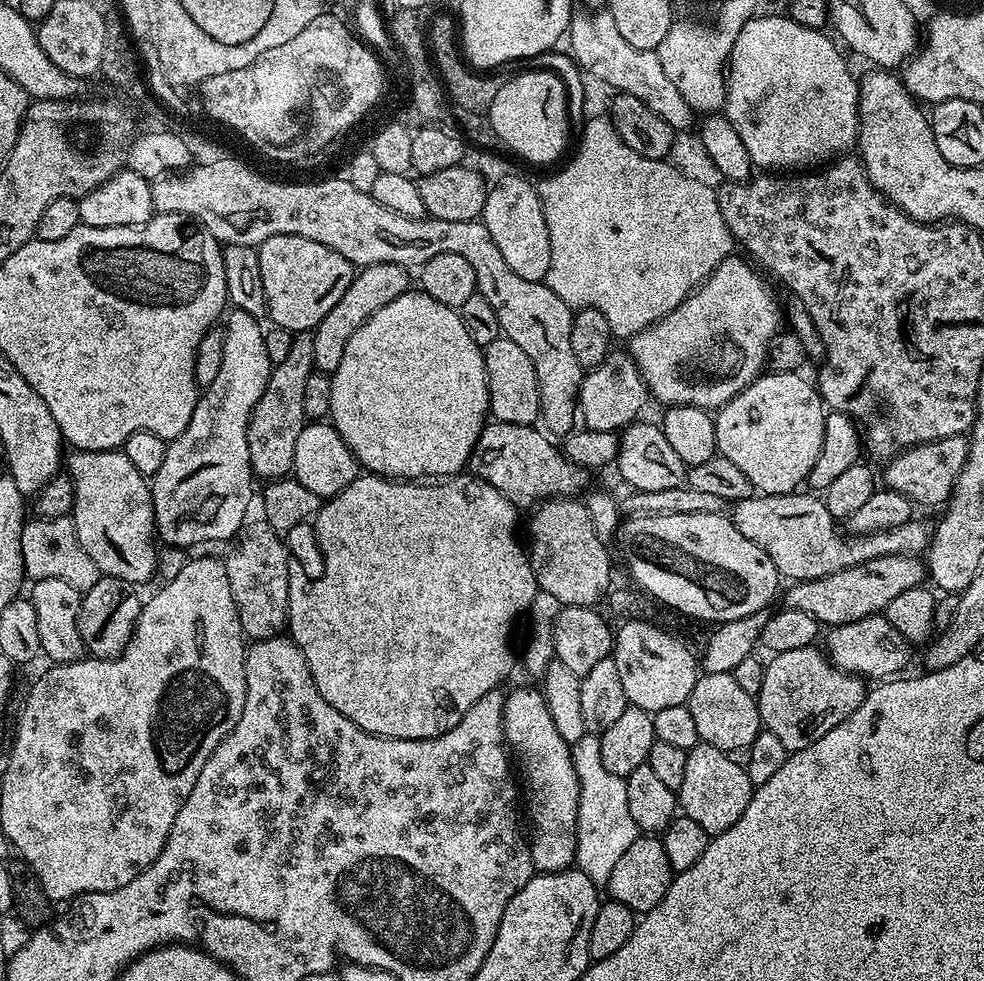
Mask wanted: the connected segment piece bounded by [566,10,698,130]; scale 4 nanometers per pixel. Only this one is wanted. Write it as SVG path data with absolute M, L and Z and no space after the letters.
M584 10L584 13L573 15L572 22L568 26L566 33L566 44L570 49L570 55L577 65L589 77L601 80L604 84L616 88L617 93L625 92L638 102L646 102L662 122L666 122L674 130L688 128L697 123L698 116L694 109L682 98L678 91L678 86L670 82L670 77L666 75L666 70L660 61L659 51L638 50L638 46L630 46L626 38L622 38L622 33L618 26L614 26L614 18L607 10Z

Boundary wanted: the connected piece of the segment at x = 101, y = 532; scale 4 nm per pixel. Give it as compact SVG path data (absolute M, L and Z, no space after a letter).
M123 451L71 453L66 472L72 482L71 518L82 550L90 554L100 573L122 578L127 584L141 586L158 572L158 537L152 489L141 472L134 470Z

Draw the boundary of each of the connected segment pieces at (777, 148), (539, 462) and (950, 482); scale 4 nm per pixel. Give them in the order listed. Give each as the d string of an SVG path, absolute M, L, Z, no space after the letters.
M757 14L742 26L726 65L723 111L726 113L728 121L734 126L738 138L742 138L742 146L746 146L746 154L750 154L752 163L757 169L771 170L776 174L796 174L801 170L816 170L829 162L835 161L841 154L847 153L844 151L851 144L853 147L857 143L860 135L860 85L857 77L852 77L852 72L848 69L843 54L836 49L837 41L831 35L829 35L830 37L824 35L828 34L825 34L819 28L798 26L798 22L788 19L787 15L784 14L780 14L780 16Z
M499 422L485 423L480 432L480 443L474 446L470 468L479 479L486 481L494 490L498 490L510 503L515 504L517 509L535 509L546 500L553 498L576 498L580 491L588 484L589 469L579 468L573 460L569 460L559 447L552 444L553 441L539 427L527 424L502 424Z
M967 435L951 436L935 440L929 444L916 444L912 448L907 448L905 452L900 452L883 465L882 484L889 492L902 494L913 505L924 508L936 508L947 505L952 496L952 491L956 489L956 479L958 474L962 474L962 466L966 466L968 457Z

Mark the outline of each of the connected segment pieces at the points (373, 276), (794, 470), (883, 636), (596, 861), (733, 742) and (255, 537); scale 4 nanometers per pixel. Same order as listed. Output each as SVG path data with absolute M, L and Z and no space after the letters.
M378 262L377 264L363 265L353 275L350 282L350 290L338 298L337 304L331 308L330 314L318 322L318 326L312 329L312 345L314 346L314 369L317 372L330 374L338 370L338 362L342 362L342 354L346 351L346 342L354 338L354 330L358 330L386 302L394 302L404 292L409 291L408 284L409 269L402 267L394 262Z
M772 370L761 374L754 383L730 398L730 402L723 404L714 416L719 455L730 458L734 466L739 466L742 474L750 478L753 489L765 496L797 491L807 481L810 470L814 470L814 462L818 462L818 454L822 450L826 405L820 399L817 385L813 381L811 384L810 381L803 380L802 376L799 371Z
M882 614L867 616L858 622L837 624L828 636L826 655L836 667L849 674L867 678L872 682L884 682L895 677L912 660L913 645L909 644Z
M585 734L571 745L574 770L578 774L580 797L578 798L578 822L576 823L575 867L597 886L607 885L610 873L625 852L635 842L638 829L626 803L626 779L614 774L602 762L600 738Z
M704 672L697 675L696 685L694 690L690 690L687 706L690 715L694 717L694 726L698 726L701 741L723 752L743 753L762 731L756 698L746 694L746 690L742 690L742 686L738 686L738 682L734 682L731 672Z
M266 522L245 523L236 533L232 549L226 555L226 574L230 578L230 590L238 610L240 625L245 637L255 642L271 636L279 636L285 631L288 622L288 566L290 557L284 549L285 541Z

